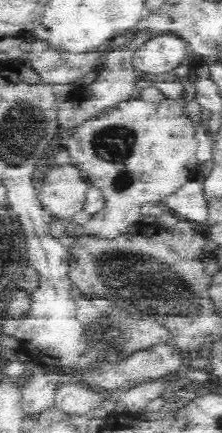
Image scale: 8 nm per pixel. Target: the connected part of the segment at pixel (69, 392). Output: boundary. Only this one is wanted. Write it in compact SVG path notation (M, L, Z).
M76 382L59 383L57 386L53 408L59 409L70 417L84 415L88 411L100 407L100 403L105 400L101 395Z

